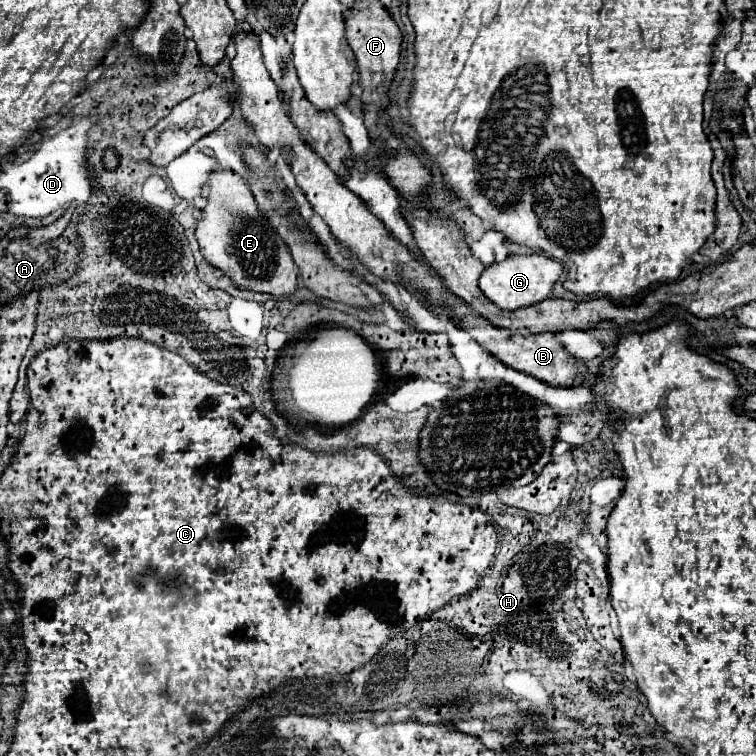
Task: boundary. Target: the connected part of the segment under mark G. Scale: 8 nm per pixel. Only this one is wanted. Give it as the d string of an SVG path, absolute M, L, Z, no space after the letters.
M541 254L507 256L507 260L491 264L489 268L485 268L485 272L481 274L479 286L481 286L483 294L495 306L499 306L503 310L519 310L519 308L533 306L537 302L547 300L551 296L555 282L559 280L561 272L563 272L563 266L549 256L541 256Z

